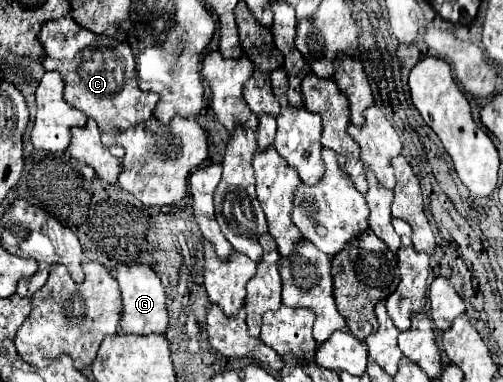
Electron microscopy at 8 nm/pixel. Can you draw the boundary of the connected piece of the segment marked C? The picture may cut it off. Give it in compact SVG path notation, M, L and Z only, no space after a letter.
M72 18L48 22L46 26L42 26L38 40L46 50L46 58L42 60L44 68L56 70L64 76L66 102L82 110L88 118L94 118L96 124L98 118L124 118L122 126L130 128L140 120L152 116L158 104L158 94L140 90L136 60L126 42L94 34L78 26Z

